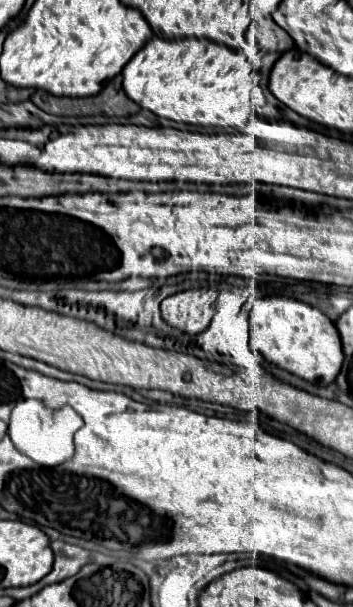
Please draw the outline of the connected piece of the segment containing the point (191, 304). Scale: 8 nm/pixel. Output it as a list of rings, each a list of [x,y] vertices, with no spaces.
[[[205,290],[177,292],[161,302],[163,320],[187,334],[199,334],[213,318],[215,298],[217,294],[209,296]]]

